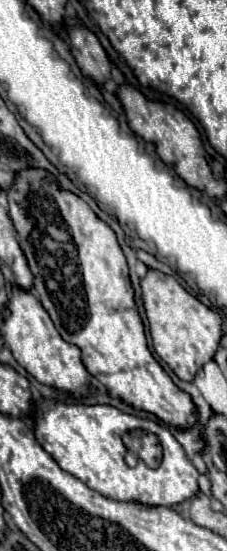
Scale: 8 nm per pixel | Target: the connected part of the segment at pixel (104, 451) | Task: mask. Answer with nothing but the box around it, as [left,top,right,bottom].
[31,399,199,505]

